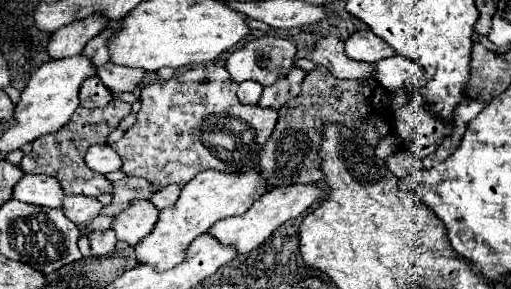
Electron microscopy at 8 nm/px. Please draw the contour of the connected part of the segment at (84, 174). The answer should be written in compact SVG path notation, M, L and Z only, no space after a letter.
M112 98L108 102L108 106L104 106L104 108L94 108L94 110L76 108L70 122L60 132L42 136L36 140L36 144L32 144L32 152L22 158L20 168L30 174L46 174L46 176L56 178L66 194L84 194L84 196L100 196L104 192L110 194L112 182L108 182L102 174L92 172L84 164L84 156L92 144L106 144L108 134L114 128L118 128L118 122L126 114L130 114L130 104L122 102L118 98Z

